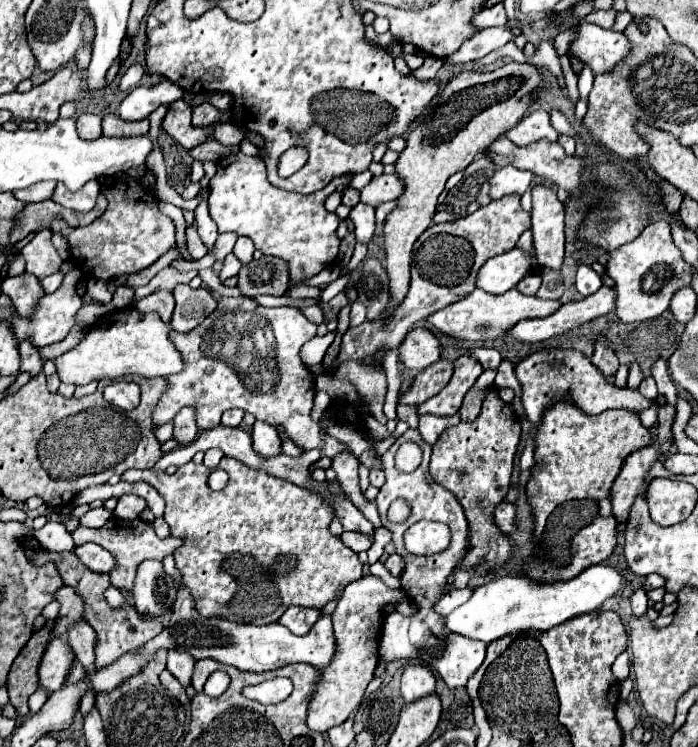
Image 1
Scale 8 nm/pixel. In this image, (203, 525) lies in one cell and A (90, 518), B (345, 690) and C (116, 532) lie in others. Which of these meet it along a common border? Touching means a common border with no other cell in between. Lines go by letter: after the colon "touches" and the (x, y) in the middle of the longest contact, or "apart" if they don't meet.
A: apart
B: touches (353, 581)
C: touches (177, 537)

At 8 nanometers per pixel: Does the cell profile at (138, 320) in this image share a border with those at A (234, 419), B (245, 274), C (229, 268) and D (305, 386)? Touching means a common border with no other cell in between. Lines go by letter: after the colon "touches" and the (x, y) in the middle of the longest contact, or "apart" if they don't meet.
A: apart
B: apart
C: apart
D: touches (179, 353)

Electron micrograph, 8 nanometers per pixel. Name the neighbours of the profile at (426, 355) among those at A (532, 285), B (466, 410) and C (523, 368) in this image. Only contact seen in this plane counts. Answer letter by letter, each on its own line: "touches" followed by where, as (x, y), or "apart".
A: apart
B: apart
C: apart

